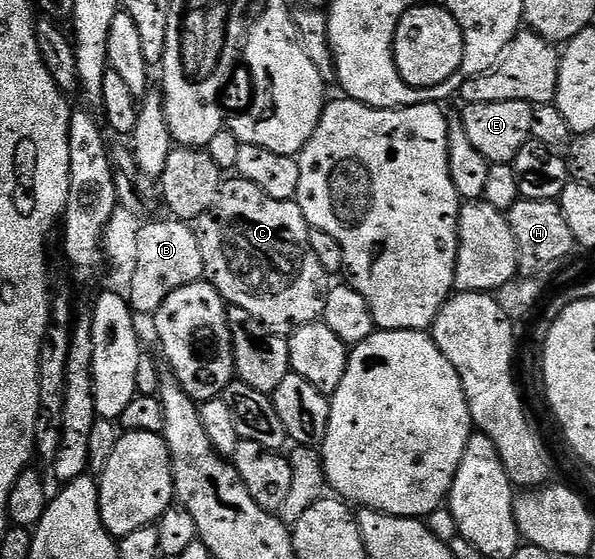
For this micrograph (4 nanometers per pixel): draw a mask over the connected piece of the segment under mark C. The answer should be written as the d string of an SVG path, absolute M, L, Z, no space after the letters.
M241 178L233 179L223 179L216 202L212 202L210 209L204 214L200 214L193 225L193 230L200 242L200 258L204 258L205 279L213 284L214 289L222 295L222 299L226 301L227 305L239 308L240 310L248 310L248 314L252 314L252 318L260 321L265 326L267 332L288 338L300 326L308 326L309 324L321 321L326 293L332 287L331 277L324 270L324 266L320 266L320 258L316 258L316 253L312 250L312 242L308 242L308 234L311 227L306 223L297 199L277 200L276 198L268 198L268 194L264 194L264 190L260 190L260 186L252 186L252 182Z

